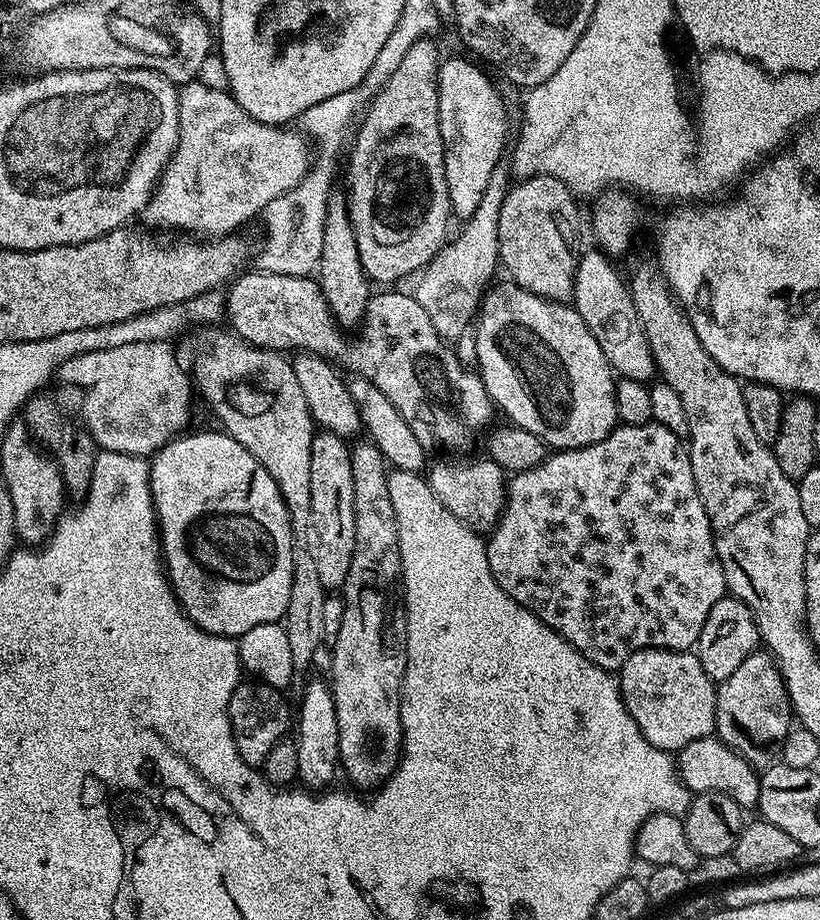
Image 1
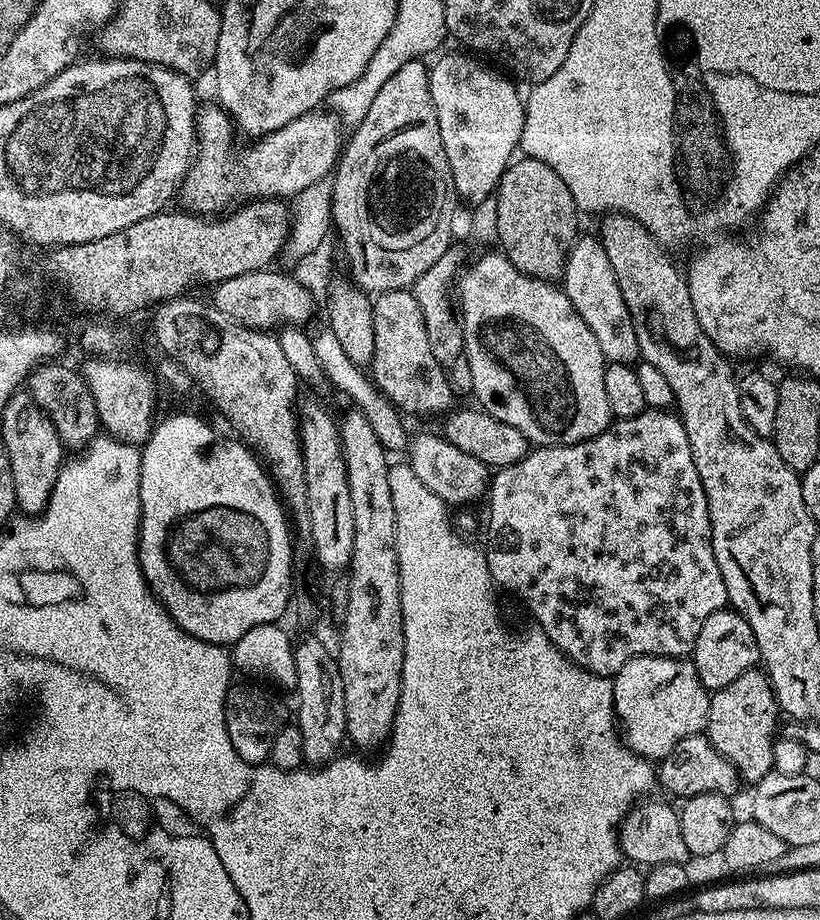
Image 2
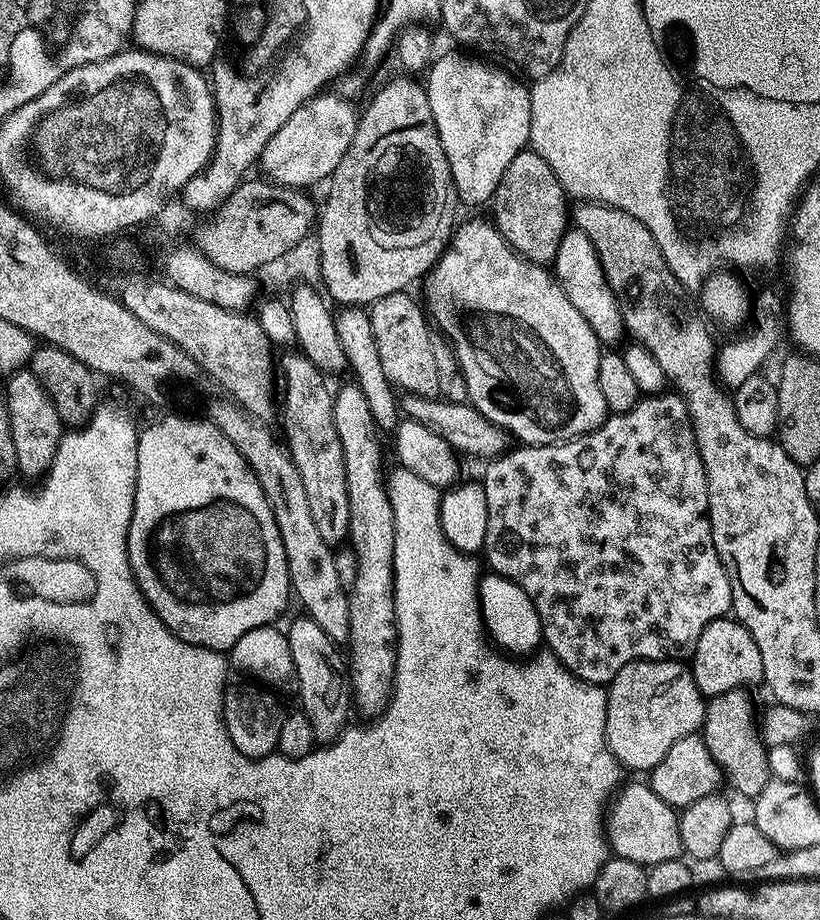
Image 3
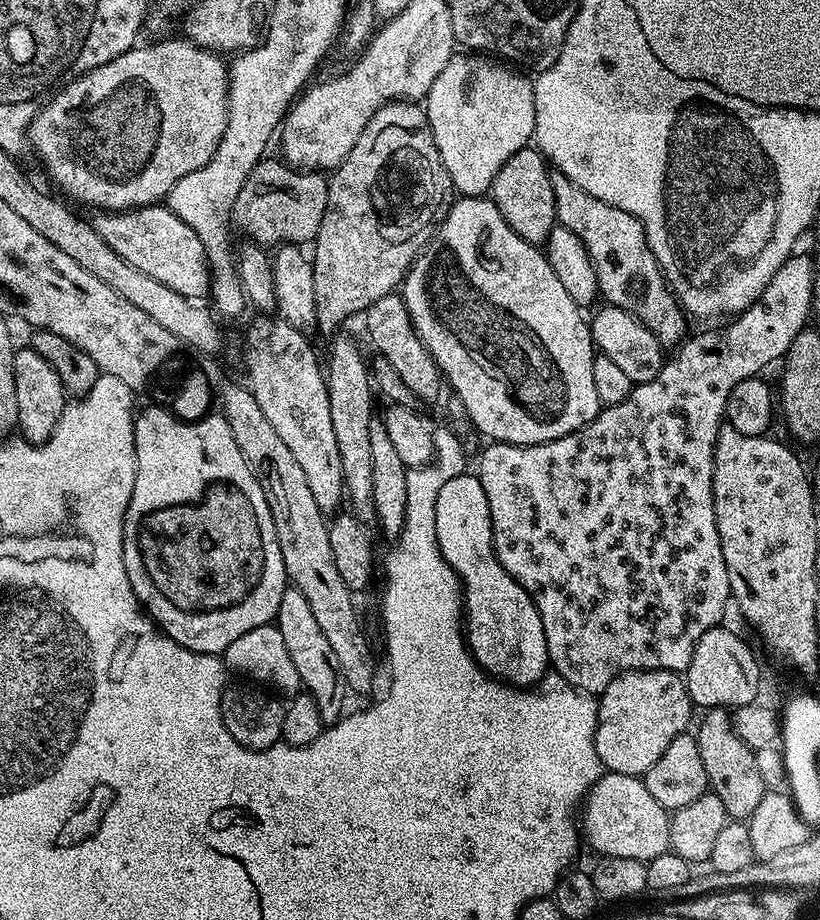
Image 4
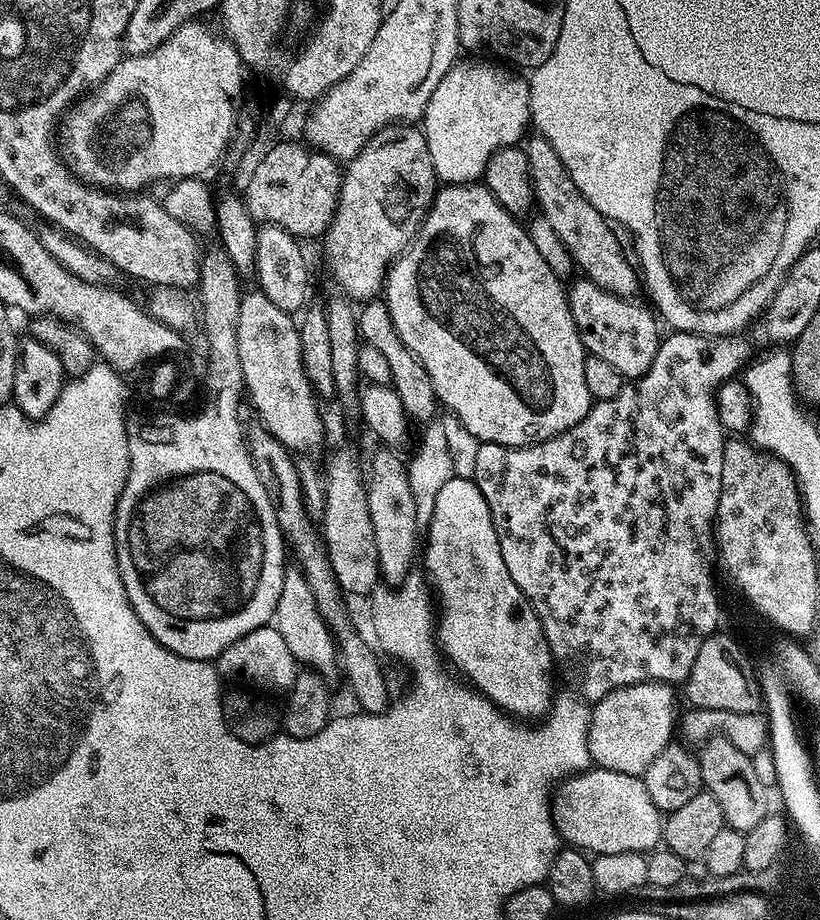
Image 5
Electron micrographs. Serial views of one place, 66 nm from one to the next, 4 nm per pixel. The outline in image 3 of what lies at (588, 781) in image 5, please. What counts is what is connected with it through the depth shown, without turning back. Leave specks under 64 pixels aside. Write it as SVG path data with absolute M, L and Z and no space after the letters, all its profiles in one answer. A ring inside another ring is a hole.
M647 783L627 784L615 793L606 812L606 839L611 855L645 866L681 859L685 850L678 834L677 809L662 802Z

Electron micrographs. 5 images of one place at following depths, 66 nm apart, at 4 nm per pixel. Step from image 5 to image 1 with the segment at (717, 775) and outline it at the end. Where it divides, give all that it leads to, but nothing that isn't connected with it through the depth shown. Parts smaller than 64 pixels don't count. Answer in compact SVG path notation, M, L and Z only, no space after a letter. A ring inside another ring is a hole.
M757 650L751 652L730 674L730 678L719 681L716 690L716 731L720 741L726 746L730 746L741 756L747 758L752 763L753 768L763 770L773 763L774 752L768 747L779 745L784 739L784 735L793 727L794 713L792 704L788 701L788 691L784 688L784 679L781 678L779 670L776 669L776 662L772 658L772 653L767 650Z

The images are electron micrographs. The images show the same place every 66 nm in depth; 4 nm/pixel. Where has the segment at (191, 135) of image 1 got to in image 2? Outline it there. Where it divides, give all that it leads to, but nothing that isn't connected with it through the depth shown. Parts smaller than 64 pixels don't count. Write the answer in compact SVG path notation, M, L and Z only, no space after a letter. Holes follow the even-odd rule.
M212 102L209 108L197 111L196 150L192 165L180 183L178 200L189 213L211 217L249 200L295 198L306 186L314 186L333 175L342 151L340 131L342 125L331 111L317 110L239 148L231 116L219 103Z

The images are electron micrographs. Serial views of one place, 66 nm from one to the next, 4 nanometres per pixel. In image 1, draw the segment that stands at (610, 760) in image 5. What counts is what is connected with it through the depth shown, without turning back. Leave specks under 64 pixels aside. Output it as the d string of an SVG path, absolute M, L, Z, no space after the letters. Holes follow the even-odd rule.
M643 648L626 658L618 670L618 679L626 710L650 746L675 754L690 742L715 733L717 685L702 670L695 651Z

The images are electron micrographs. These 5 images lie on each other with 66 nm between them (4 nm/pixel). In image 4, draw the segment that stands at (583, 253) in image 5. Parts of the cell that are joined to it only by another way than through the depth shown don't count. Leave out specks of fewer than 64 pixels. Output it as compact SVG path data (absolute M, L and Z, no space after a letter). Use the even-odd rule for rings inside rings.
M549 171L548 181L552 183L557 225L574 233L585 247L594 266L597 293L601 297L605 296L603 299L607 303L637 316L662 346L675 346L685 339L686 313L664 280L664 273L648 246L642 222L638 222L634 214L618 210L618 206L598 202L598 198L574 186L574 182L560 172Z

